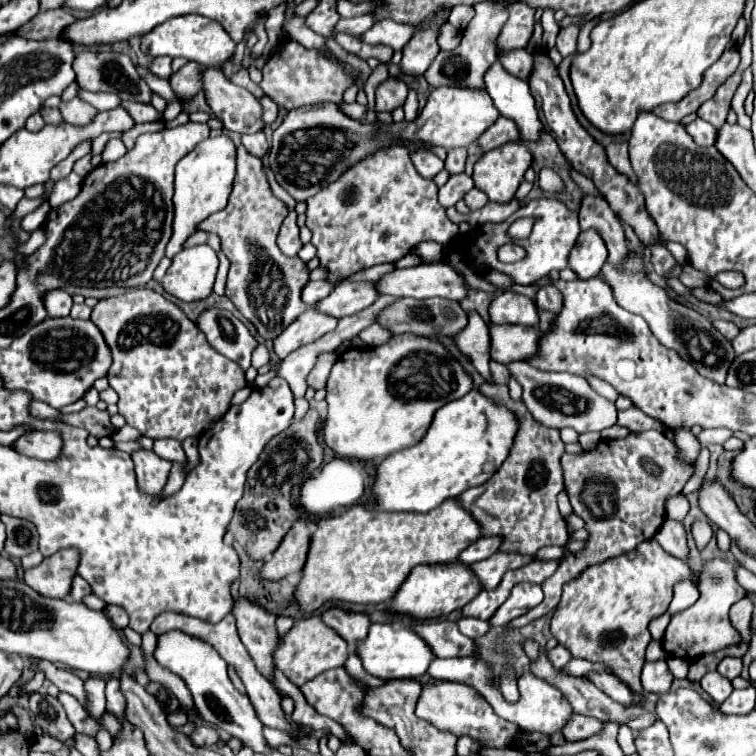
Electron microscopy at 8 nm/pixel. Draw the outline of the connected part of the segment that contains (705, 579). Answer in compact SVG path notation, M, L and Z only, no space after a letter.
M712 558L704 562L702 572L696 582L700 590L700 598L690 608L672 614L670 624L664 632L662 646L670 656L690 662L704 654L712 654L712 652L718 652L718 650L724 650L728 646L742 642L742 636L738 634L738 630L732 626L728 618L730 606L746 596L746 590L736 580L736 570L740 566L742 566L740 562L728 562L722 558Z

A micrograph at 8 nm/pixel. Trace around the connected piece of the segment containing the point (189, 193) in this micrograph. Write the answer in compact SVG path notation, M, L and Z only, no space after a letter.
M214 136L200 142L190 154L186 154L176 166L176 190L174 190L174 234L166 246L166 256L172 260L182 248L184 240L196 232L198 222L210 214L224 208L232 192L232 182L236 176L236 146L226 136Z

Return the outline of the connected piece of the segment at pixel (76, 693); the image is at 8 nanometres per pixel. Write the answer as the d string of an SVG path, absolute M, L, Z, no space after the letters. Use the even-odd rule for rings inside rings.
M40 662L38 666L40 670L44 670L46 678L58 686L58 690L64 690L68 694L72 694L76 700L80 700L80 704L86 708L88 706L88 692L84 692L84 682L74 676L72 672L66 672L66 670L60 670L60 668L54 668L52 662Z

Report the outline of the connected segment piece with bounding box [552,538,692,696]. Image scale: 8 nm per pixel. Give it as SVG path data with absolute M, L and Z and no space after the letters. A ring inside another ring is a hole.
M654 538L648 542L642 542L632 552L612 558L606 564L588 568L576 580L572 580L564 586L562 600L552 618L552 636L558 640L558 644L564 644L572 652L574 658L606 664L614 676L618 676L622 682L626 682L626 686L632 690L632 694L642 696L644 688L640 684L640 672L646 662L646 658L644 658L646 646L652 640L652 636L648 632L648 624L654 616L660 616L662 612L666 612L666 608L672 600L674 584L690 578L690 574L692 572L686 566L686 562L668 554Z

